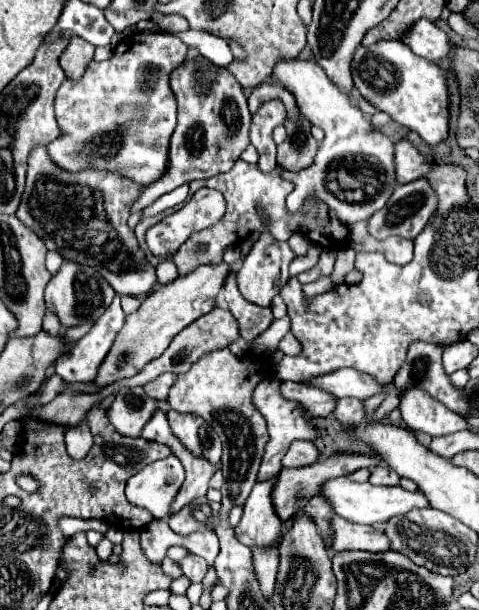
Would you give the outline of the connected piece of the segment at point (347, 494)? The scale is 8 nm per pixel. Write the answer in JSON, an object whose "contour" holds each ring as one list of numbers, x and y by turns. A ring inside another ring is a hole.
{"contour":[[338,477,332,479,324,485,322,497,328,499,336,511,336,515,354,521,354,523,362,523,362,525,380,525,386,523,388,519,396,517,396,515,406,515,412,509,424,509,430,507,426,495,422,491,406,491,400,485,396,487,376,487,372,483,354,483,348,477]]}

